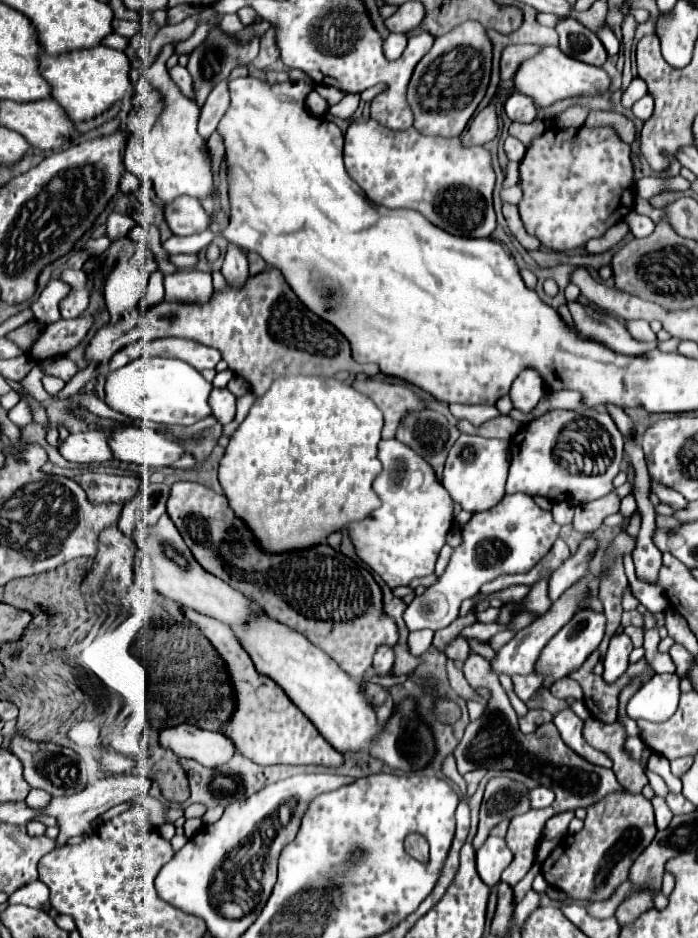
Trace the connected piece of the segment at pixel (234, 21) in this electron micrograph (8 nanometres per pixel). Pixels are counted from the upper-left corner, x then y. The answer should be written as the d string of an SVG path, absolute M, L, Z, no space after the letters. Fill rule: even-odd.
M237 13L223 15L223 17L221 17L221 25L223 25L223 29L225 29L227 33L239 33L239 31L243 29L243 23L241 23L241 19L239 19Z

